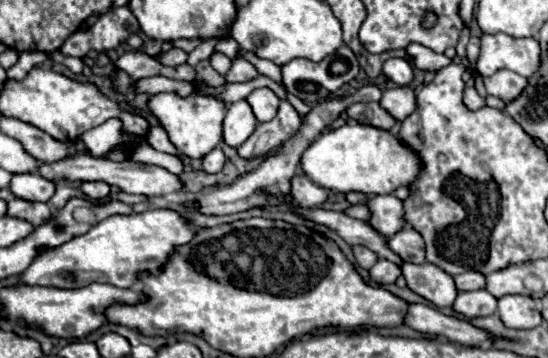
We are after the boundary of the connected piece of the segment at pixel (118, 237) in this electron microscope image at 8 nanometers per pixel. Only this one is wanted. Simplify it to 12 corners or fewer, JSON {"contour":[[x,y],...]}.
{"contour":[[174,210],[110,216],[44,248],[28,286],[130,288],[194,234]]}

